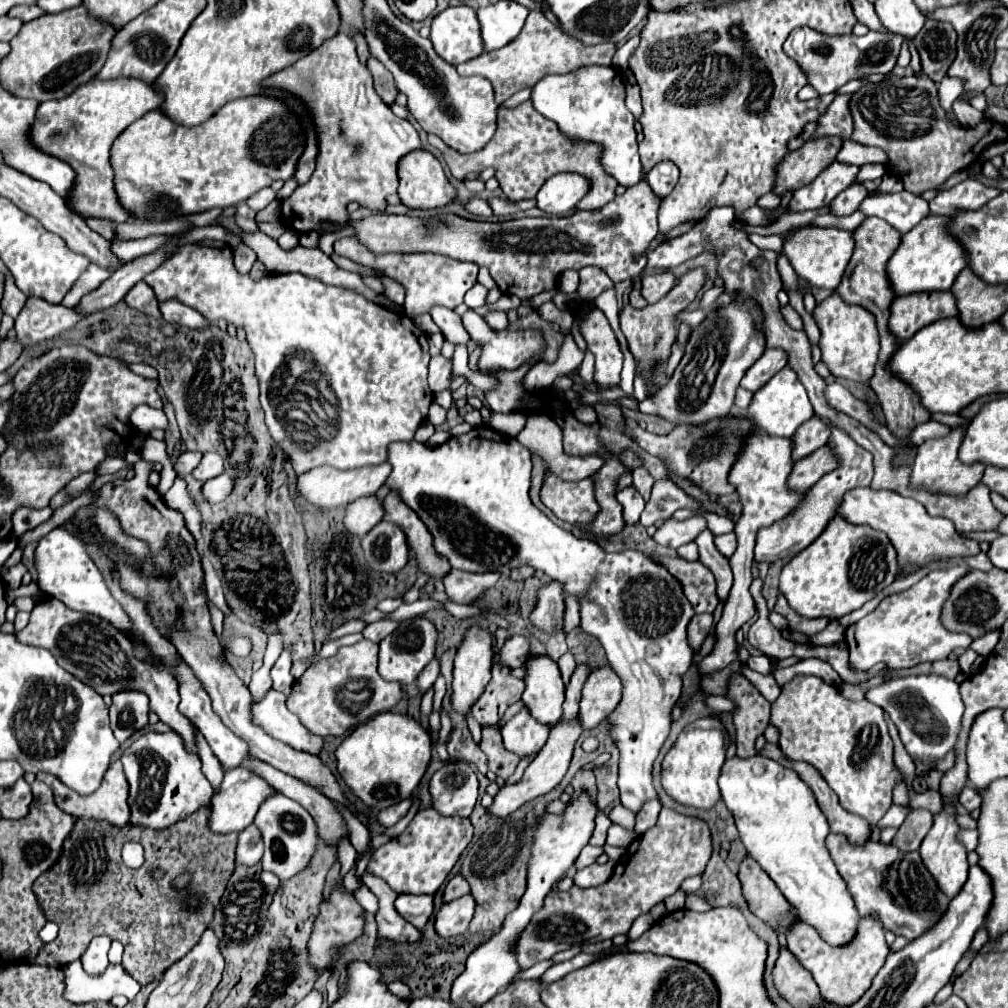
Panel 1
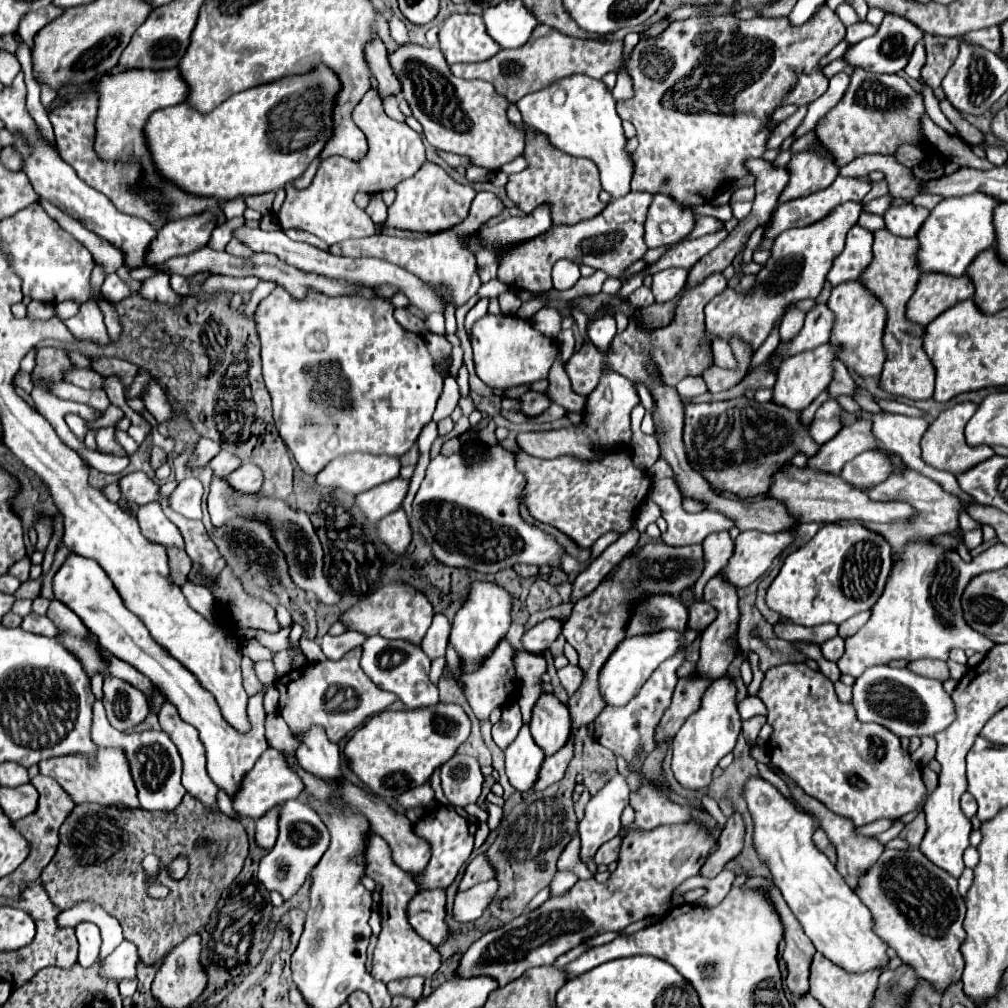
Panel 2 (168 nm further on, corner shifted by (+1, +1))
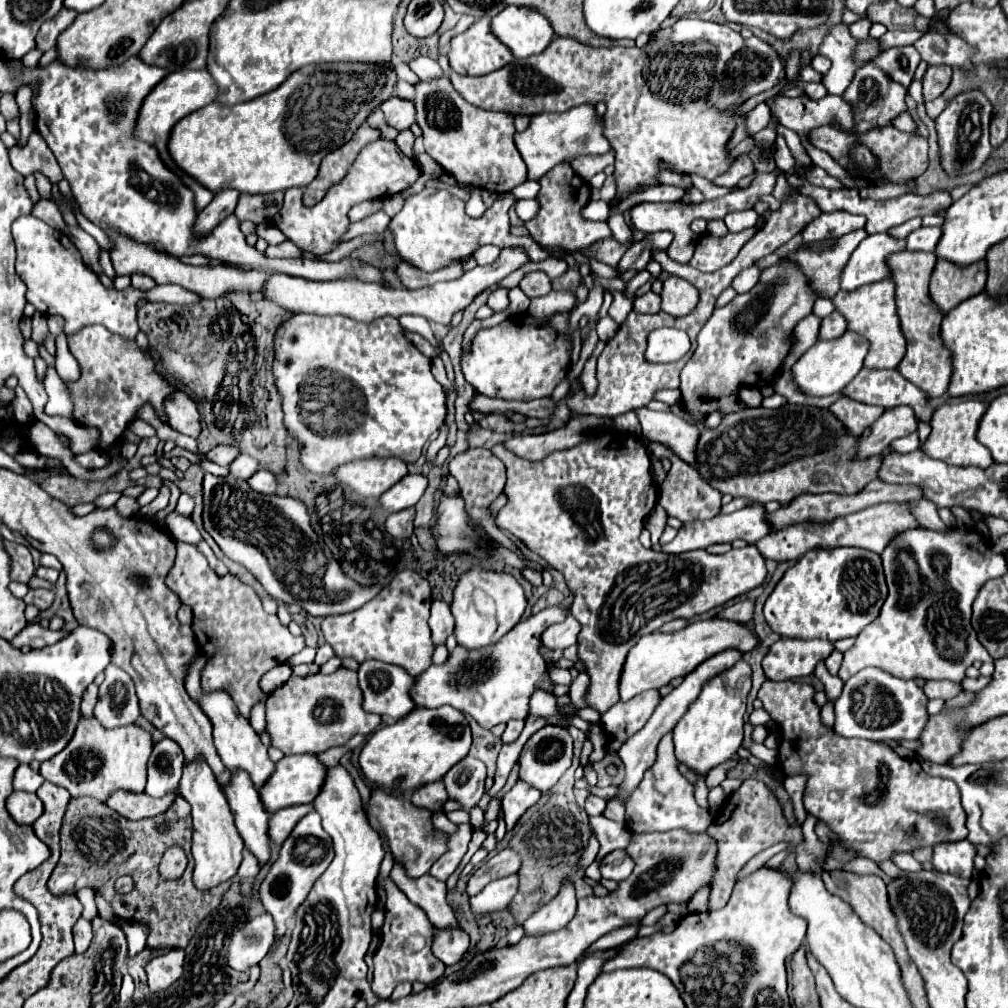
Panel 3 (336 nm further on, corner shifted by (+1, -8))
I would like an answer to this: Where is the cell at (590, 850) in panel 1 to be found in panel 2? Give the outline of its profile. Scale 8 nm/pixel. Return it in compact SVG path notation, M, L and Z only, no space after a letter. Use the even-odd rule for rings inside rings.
M614 837L614 839L606 841L606 843L596 851L594 863L596 863L596 865L600 865L600 863L608 865L608 863L616 861L616 859L618 859L618 851L620 851L620 837Z

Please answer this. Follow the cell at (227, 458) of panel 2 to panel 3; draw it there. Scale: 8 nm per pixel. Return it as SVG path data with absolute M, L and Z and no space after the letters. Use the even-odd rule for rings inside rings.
M240 454L240 456L230 464L230 476L244 478L244 480L248 480L256 470L258 470L258 462L256 462L252 456L248 456L248 454Z

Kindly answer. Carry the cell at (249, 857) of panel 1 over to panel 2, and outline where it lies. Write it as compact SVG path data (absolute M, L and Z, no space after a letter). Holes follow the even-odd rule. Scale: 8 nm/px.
M274 807L272 811L268 811L266 815L262 815L258 821L256 821L256 845L260 849L272 849L274 847L274 841L276 841L276 811L278 807Z

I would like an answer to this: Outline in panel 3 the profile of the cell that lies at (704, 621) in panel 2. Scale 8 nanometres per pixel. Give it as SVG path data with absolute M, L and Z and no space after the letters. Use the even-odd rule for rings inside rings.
M746 598L736 604L730 604L718 616L726 620L734 620L734 622L750 622L754 618L754 600Z

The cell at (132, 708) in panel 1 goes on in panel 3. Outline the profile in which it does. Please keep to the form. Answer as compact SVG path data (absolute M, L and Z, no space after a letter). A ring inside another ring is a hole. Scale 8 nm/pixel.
M114 664L106 668L106 680L100 684L94 716L106 728L134 724L140 716L134 682L122 668L116 668Z

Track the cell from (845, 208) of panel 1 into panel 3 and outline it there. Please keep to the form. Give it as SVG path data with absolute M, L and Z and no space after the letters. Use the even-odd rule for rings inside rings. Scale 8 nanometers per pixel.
M778 264L764 270L764 280L752 292L738 294L726 306L716 308L698 334L696 352L680 372L680 394L686 414L692 420L702 420L716 410L722 416L740 412L740 388L764 388L772 384L786 358L780 336L810 312L812 300L808 300L804 284L800 284L800 276Z

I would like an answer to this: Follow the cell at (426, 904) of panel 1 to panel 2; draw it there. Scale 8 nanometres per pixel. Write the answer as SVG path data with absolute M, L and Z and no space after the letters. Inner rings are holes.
M432 889L432 891L418 891L412 901L408 903L408 921L410 925L426 939L430 941L434 947L438 947L440 943L446 941L446 935L448 935L448 927L444 923L444 917L446 917L446 893L444 889Z

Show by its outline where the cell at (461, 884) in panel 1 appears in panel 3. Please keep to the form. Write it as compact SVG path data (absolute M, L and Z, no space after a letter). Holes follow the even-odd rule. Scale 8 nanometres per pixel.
M504 848L502 852L488 858L478 870L472 872L472 876L468 880L468 894L474 896L474 894L482 892L484 886L490 884L492 880L516 874L518 870L520 870L520 856L512 848Z

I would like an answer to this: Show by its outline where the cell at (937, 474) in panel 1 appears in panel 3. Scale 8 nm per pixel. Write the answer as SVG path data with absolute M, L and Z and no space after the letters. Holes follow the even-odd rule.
M958 402L958 404L942 404L934 410L934 416L930 420L932 432L924 444L924 452L936 460L942 460L952 466L978 466L978 468L988 468L994 460L992 454L986 446L982 446L976 440L976 430L978 422L984 416L988 404L984 402Z

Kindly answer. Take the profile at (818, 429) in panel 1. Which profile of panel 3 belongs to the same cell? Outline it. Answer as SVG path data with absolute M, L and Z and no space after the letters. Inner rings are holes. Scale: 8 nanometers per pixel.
M840 398L836 400L830 410L840 416L840 420L844 420L844 426L848 428L848 432L860 436L866 428L870 428L882 414L884 408L882 406L870 406L870 404L860 404L856 400L848 400L848 398Z

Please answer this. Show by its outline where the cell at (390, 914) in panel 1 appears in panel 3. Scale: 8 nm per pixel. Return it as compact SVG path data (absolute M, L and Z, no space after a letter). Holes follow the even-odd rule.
M386 878L386 920L380 930L382 944L374 954L374 978L372 978L372 992L378 998L390 998L392 990L396 988L398 982L408 980L408 982L422 982L426 986L434 984L438 978L442 978L446 966L436 960L432 954L432 942L434 942L434 926L424 916L424 910L408 902L408 898L392 884L390 878Z

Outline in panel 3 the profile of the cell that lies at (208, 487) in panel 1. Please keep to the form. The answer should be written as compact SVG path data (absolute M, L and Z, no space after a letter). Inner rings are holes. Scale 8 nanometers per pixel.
M258 470L248 482L260 494L274 494L276 492L276 476L270 470Z

